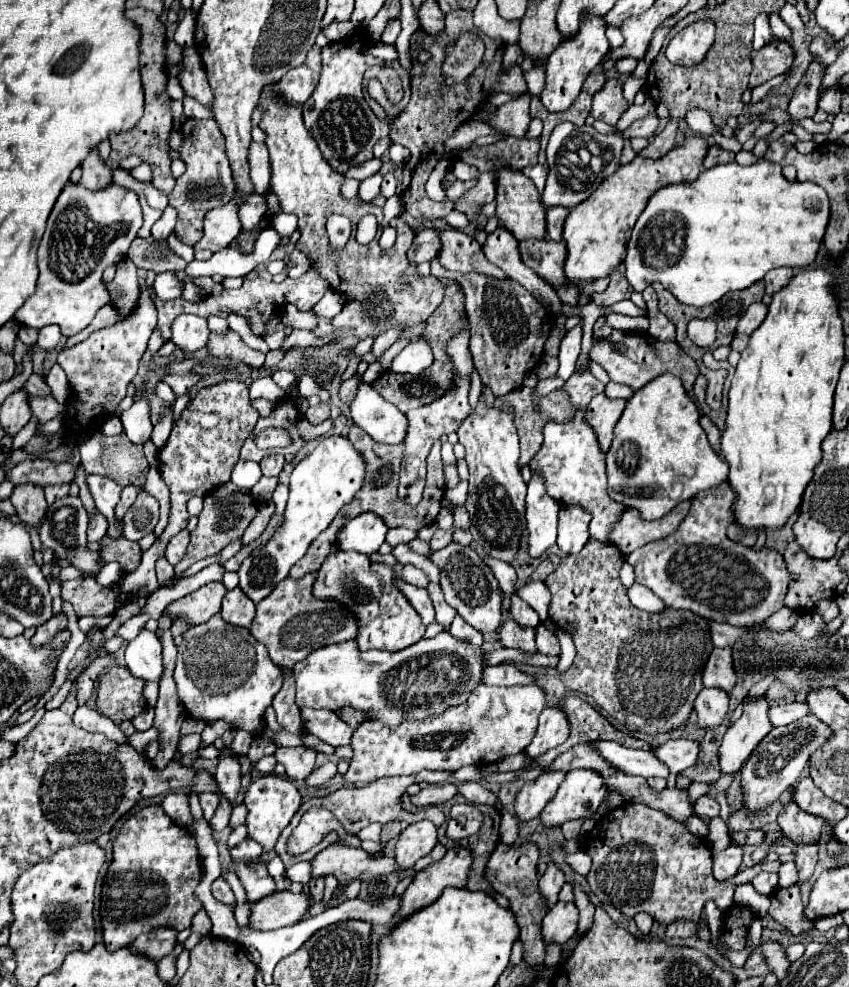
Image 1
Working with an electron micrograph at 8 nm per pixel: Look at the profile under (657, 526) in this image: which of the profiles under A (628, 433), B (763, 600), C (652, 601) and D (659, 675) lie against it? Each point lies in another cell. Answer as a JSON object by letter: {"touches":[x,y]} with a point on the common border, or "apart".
{"A":{"touches":[654,519]},"B":{"touches":[666,535]},"C":"apart","D":{"touches":[617,548]}}

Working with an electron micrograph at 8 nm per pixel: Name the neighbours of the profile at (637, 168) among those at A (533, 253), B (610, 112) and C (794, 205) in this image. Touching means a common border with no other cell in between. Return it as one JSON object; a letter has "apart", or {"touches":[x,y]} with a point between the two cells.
{"A":{"touches":[565,261]},"B":"apart","C":{"touches":[646,205]}}

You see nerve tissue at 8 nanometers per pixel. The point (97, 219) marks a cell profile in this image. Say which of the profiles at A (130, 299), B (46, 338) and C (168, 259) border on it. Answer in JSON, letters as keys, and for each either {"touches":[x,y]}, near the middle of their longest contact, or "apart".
{"A":{"touches":[107,293]},"B":{"touches":[55,325]},"C":{"touches":[129,246]}}

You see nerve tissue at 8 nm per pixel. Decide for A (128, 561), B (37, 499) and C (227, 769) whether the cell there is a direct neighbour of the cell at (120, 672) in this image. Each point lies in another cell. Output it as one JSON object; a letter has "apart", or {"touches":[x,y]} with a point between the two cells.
{"A":"apart","B":"apart","C":"apart"}

